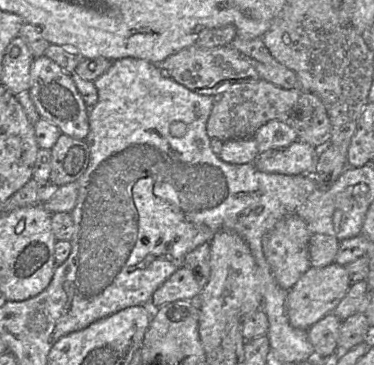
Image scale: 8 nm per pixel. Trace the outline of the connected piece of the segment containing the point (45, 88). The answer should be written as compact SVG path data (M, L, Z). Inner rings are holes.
M35 58L31 66L30 98L41 118L53 123L62 134L85 140L89 132L89 108L83 101L71 74L51 59Z

